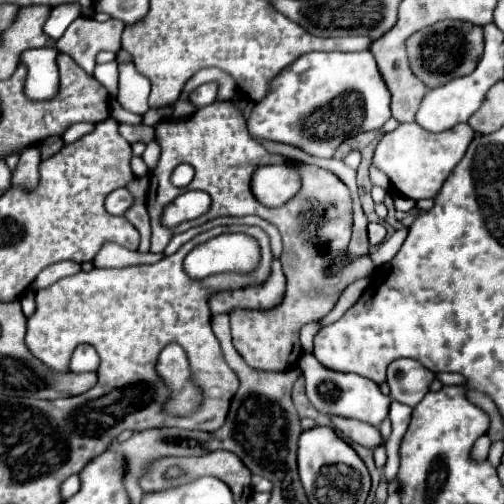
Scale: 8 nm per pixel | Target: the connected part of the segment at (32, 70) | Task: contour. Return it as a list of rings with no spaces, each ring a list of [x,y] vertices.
[[[27,49],[19,55],[19,61],[27,65],[24,92],[31,101],[47,101],[59,93],[55,57],[57,49]]]

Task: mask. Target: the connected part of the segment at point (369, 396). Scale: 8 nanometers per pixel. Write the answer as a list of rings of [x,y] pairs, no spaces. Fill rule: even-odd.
[[[311,353],[301,355],[297,365],[303,369],[303,377],[305,377],[305,385],[307,385],[307,397],[319,413],[337,415],[337,417],[345,417],[345,419],[357,419],[357,421],[363,421],[363,423],[369,423],[375,427],[387,417],[391,399],[385,397],[379,391],[379,385],[373,383],[371,379],[355,375],[355,373],[331,371],[331,369],[323,367]]]

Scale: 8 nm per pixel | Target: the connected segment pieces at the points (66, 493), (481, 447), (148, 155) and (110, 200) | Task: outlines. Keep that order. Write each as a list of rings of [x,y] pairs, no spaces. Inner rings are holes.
[[[73,475],[73,477],[69,477],[63,485],[61,485],[61,491],[63,491],[63,499],[69,499],[71,495],[75,495],[77,491],[79,491],[79,487],[81,487],[81,481],[79,481],[79,477],[77,475]]]
[[[487,435],[479,437],[471,449],[471,459],[477,459],[477,461],[485,461],[487,459],[487,453],[489,453],[489,445],[491,445],[491,439]]]
[[[155,141],[147,145],[147,149],[145,149],[145,153],[143,153],[143,161],[145,161],[145,165],[149,167],[149,171],[157,167],[157,161],[159,161],[159,145],[157,145]]]
[[[115,189],[115,191],[107,197],[105,207],[107,207],[107,211],[109,211],[111,215],[123,215],[123,213],[129,209],[131,203],[133,203],[133,197],[131,197],[131,193],[129,193],[127,189]]]

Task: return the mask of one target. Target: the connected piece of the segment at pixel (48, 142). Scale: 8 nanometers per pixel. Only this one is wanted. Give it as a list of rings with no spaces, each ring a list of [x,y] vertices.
[[[57,136],[45,139],[40,148],[41,160],[55,155],[61,148],[61,139]]]

